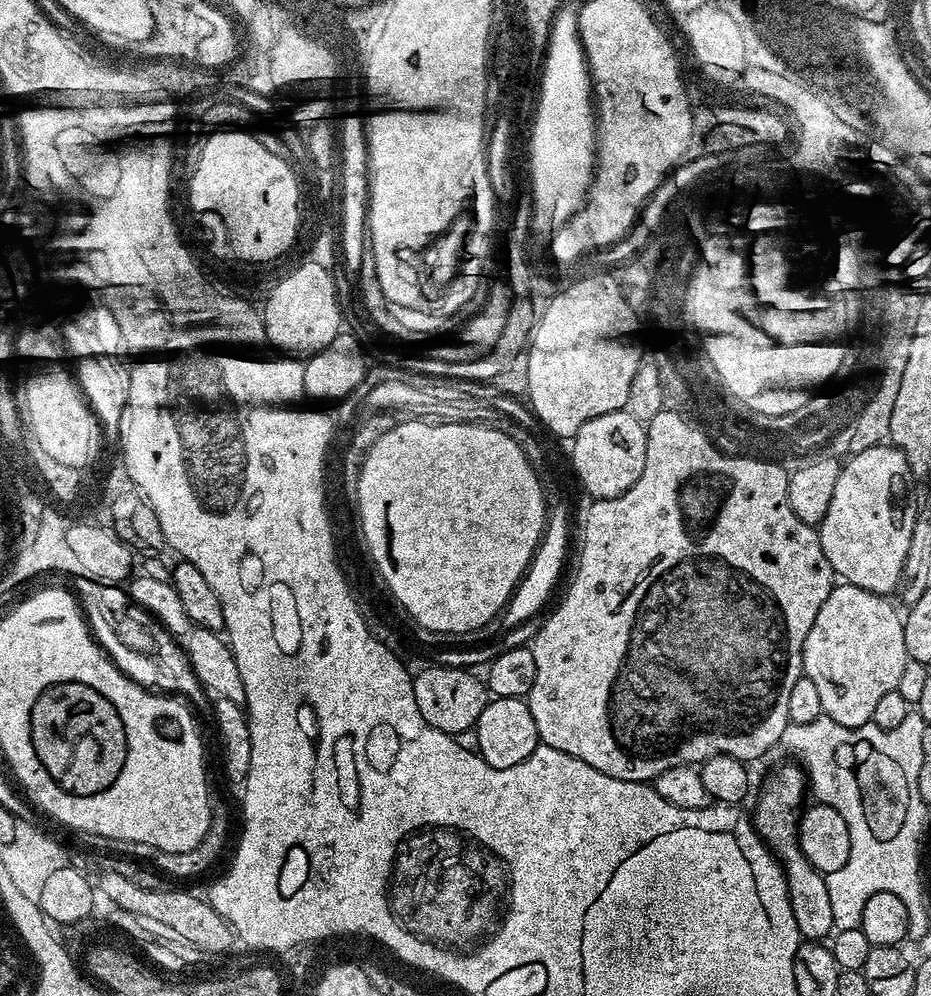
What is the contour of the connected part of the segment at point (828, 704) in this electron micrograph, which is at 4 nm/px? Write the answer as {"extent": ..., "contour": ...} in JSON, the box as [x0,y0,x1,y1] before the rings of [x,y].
{"extent":[803,582,909,728],"contour":[[[847,582],[837,583],[826,602],[822,602],[822,610],[818,610],[818,618],[814,618],[814,626],[810,626],[810,634],[806,634],[803,675],[808,676],[818,689],[823,715],[842,726],[857,728],[869,723],[875,717],[872,715],[879,710],[880,703],[897,691],[909,660],[904,622],[901,613],[896,613],[890,601],[888,596],[879,596],[877,592]]]}

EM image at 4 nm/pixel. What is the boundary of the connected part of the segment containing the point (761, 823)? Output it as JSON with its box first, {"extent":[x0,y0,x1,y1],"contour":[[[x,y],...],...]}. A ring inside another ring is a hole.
{"extent":[750,763,834,942],"contour":[[[791,763],[769,774],[756,800],[756,813],[753,811],[750,819],[756,833],[772,849],[783,867],[788,880],[790,910],[794,910],[794,922],[798,922],[801,937],[808,942],[820,942],[833,935],[834,913],[830,910],[830,890],[826,890],[825,873],[814,870],[800,849],[800,817],[805,803],[804,792],[806,796],[806,772],[799,763]]]}

